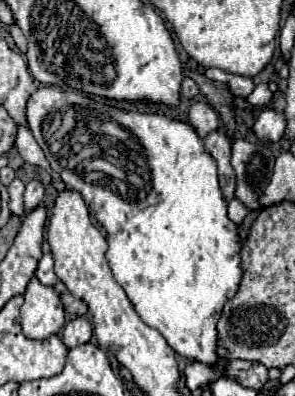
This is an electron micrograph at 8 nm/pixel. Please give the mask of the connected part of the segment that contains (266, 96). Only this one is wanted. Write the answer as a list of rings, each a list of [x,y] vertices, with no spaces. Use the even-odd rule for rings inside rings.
[[[259,83],[259,85],[255,87],[255,91],[247,97],[247,101],[249,101],[253,107],[263,107],[263,105],[269,105],[271,97],[273,97],[273,93],[269,91],[267,83]]]

